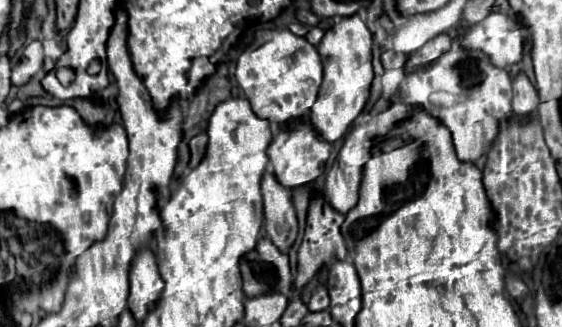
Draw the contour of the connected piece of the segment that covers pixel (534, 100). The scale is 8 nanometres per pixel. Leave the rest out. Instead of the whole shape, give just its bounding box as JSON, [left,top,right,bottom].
[513,72,539,116]

